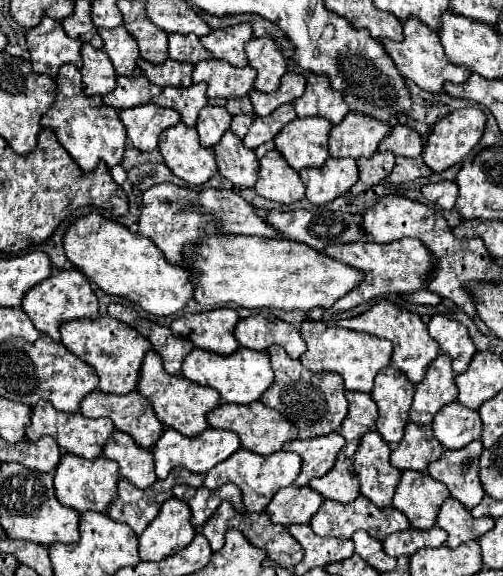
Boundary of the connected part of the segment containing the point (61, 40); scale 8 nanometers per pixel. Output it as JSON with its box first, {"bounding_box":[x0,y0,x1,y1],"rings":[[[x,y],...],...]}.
{"bounding_box":[27,17,81,77],"rings":[[[43,17],[41,23],[27,31],[27,45],[35,73],[55,77],[59,67],[73,63],[81,67],[81,41],[65,35],[61,21]]]}

